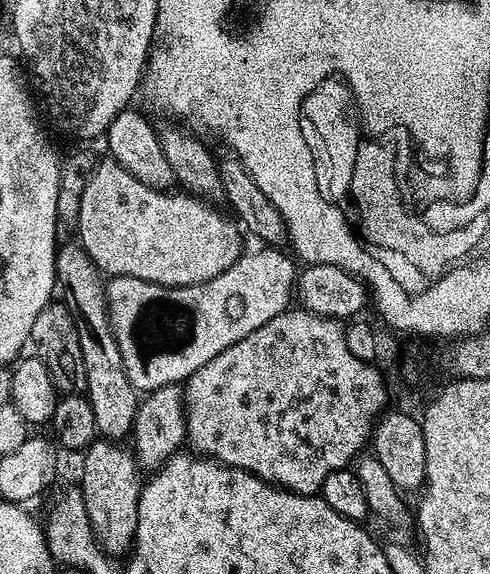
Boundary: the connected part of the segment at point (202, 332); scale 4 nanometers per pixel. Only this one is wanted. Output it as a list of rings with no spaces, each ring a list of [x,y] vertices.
[[[278,247],[258,248],[262,249],[255,253],[243,252],[238,261],[232,263],[228,271],[216,275],[216,279],[195,285],[157,285],[135,277],[113,278],[112,300],[108,305],[110,326],[134,389],[148,394],[165,385],[186,382],[193,373],[200,371],[200,367],[204,367],[204,363],[208,363],[208,359],[216,359],[220,351],[232,347],[232,343],[240,343],[244,335],[252,335],[256,327],[264,327],[268,319],[276,319],[276,315],[291,308],[296,293],[295,258],[289,252],[281,253],[283,250]]]

